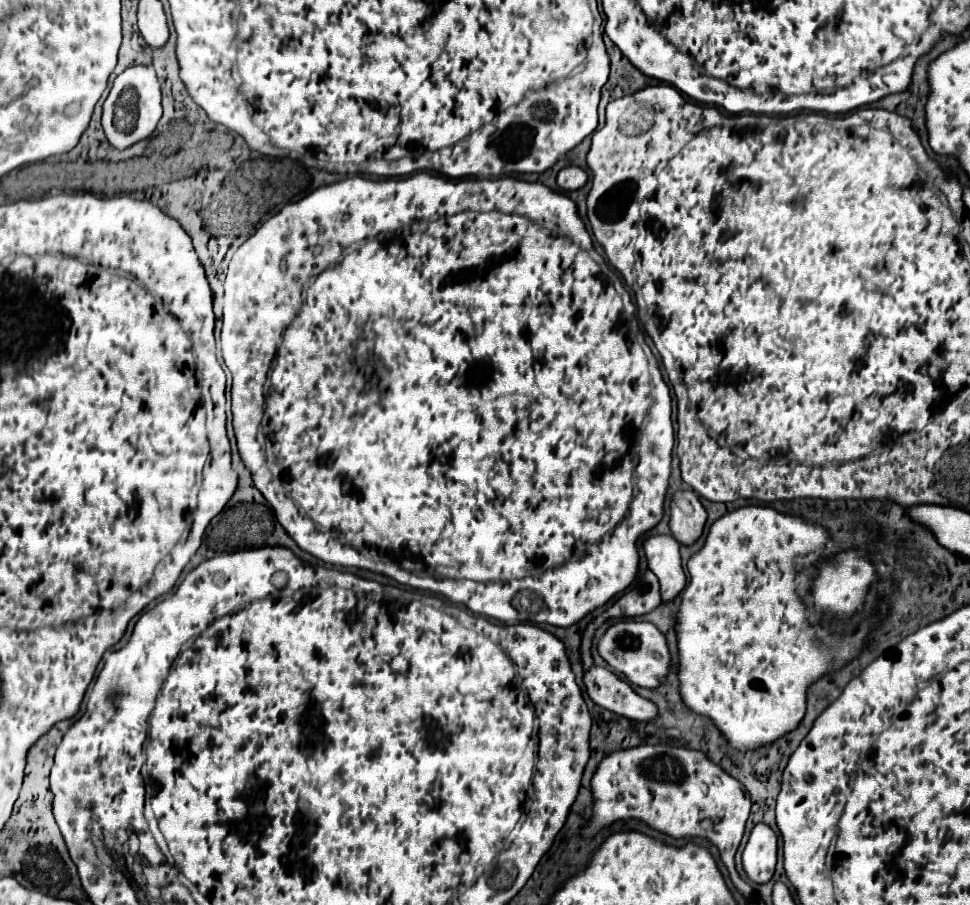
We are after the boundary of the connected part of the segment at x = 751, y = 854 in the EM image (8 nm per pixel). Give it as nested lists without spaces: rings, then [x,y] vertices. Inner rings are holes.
[[[758,823],[752,829],[748,845],[742,853],[742,867],[746,871],[746,877],[756,885],[768,883],[774,875],[776,853],[778,853],[776,833],[768,825]]]

